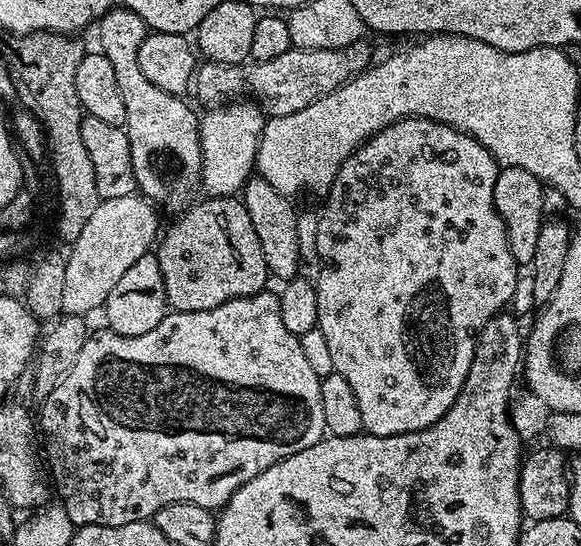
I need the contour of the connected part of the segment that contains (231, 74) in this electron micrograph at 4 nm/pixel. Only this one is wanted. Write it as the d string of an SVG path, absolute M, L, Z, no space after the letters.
M360 39L343 49L292 47L289 51L285 51L285 55L277 55L277 59L268 61L241 65L203 63L198 66L193 78L193 93L196 93L201 100L209 101L208 103L222 102L222 97L234 98L236 96L234 93L247 93L243 95L258 99L262 108L271 117L284 117L317 103L317 99L337 91L346 81L352 81L354 77L366 73L376 60L374 57L374 47L367 42L367 39Z

